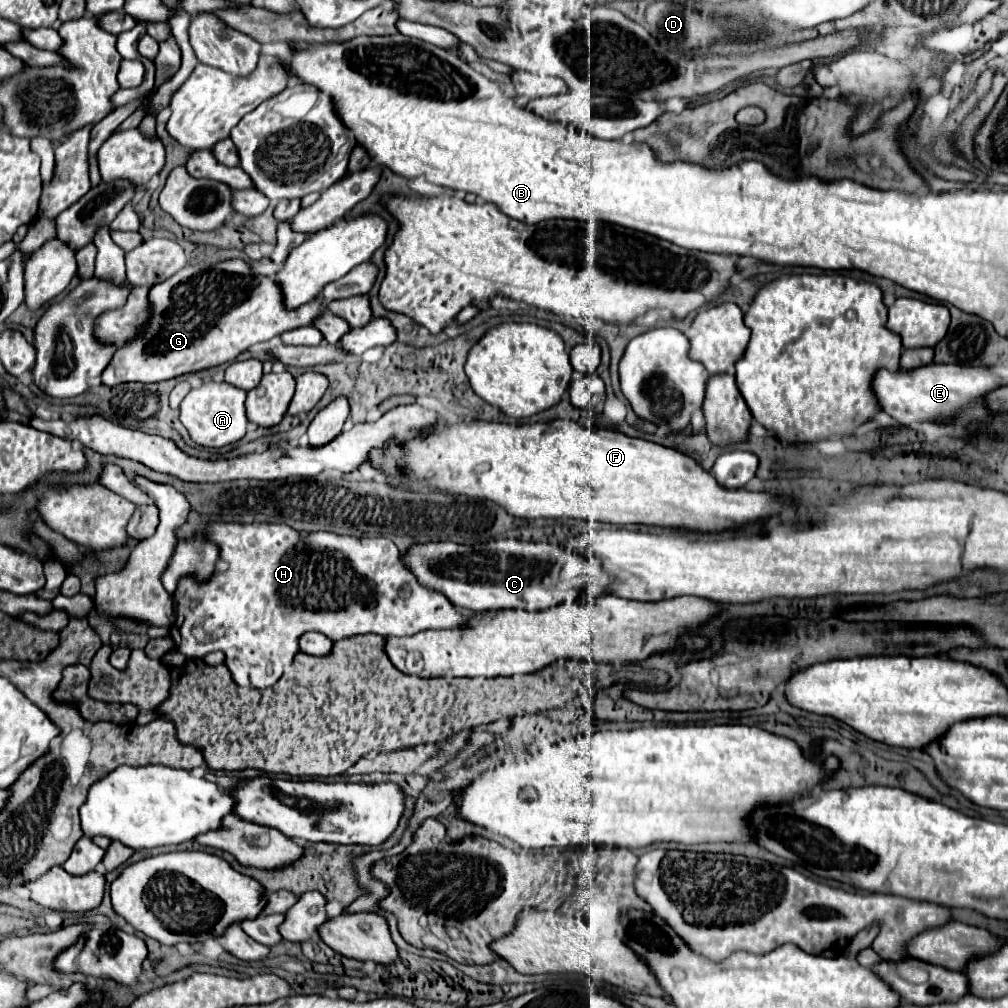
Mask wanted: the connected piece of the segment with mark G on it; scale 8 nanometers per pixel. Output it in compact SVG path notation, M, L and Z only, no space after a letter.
M227 260L217 264L217 280L203 280L209 278L207 270L201 272L201 284L191 280L195 276L195 268L187 266L179 270L175 276L167 278L165 282L157 284L151 288L151 304L153 304L153 316L147 326L147 332L133 342L125 344L121 350L115 352L111 358L109 366L101 374L101 382L109 388L125 384L125 382L141 382L141 384L153 384L153 382L163 382L171 380L183 374L191 372L201 372L209 370L213 366L221 366L227 362L233 362L241 352L245 352L249 346L257 342L267 342L273 336L279 336L281 332L295 330L301 326L309 326L317 314L321 314L321 306L315 300L313 310L307 312L309 308L289 312L281 304L281 290L273 284L271 278L267 276L255 276L247 264L241 260Z

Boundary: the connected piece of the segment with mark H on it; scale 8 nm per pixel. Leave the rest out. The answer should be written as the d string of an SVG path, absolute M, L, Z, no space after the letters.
M211 524L209 540L219 544L221 562L227 564L227 570L217 570L205 584L199 584L195 578L183 578L179 582L173 594L177 620L169 634L175 640L175 648L187 658L201 658L207 652L221 650L225 654L225 666L239 686L273 686L299 652L299 638L309 630L321 632L337 642L357 634L413 636L423 630L465 628L471 620L447 596L417 582L389 538L351 538L331 532L301 536L285 524Z

